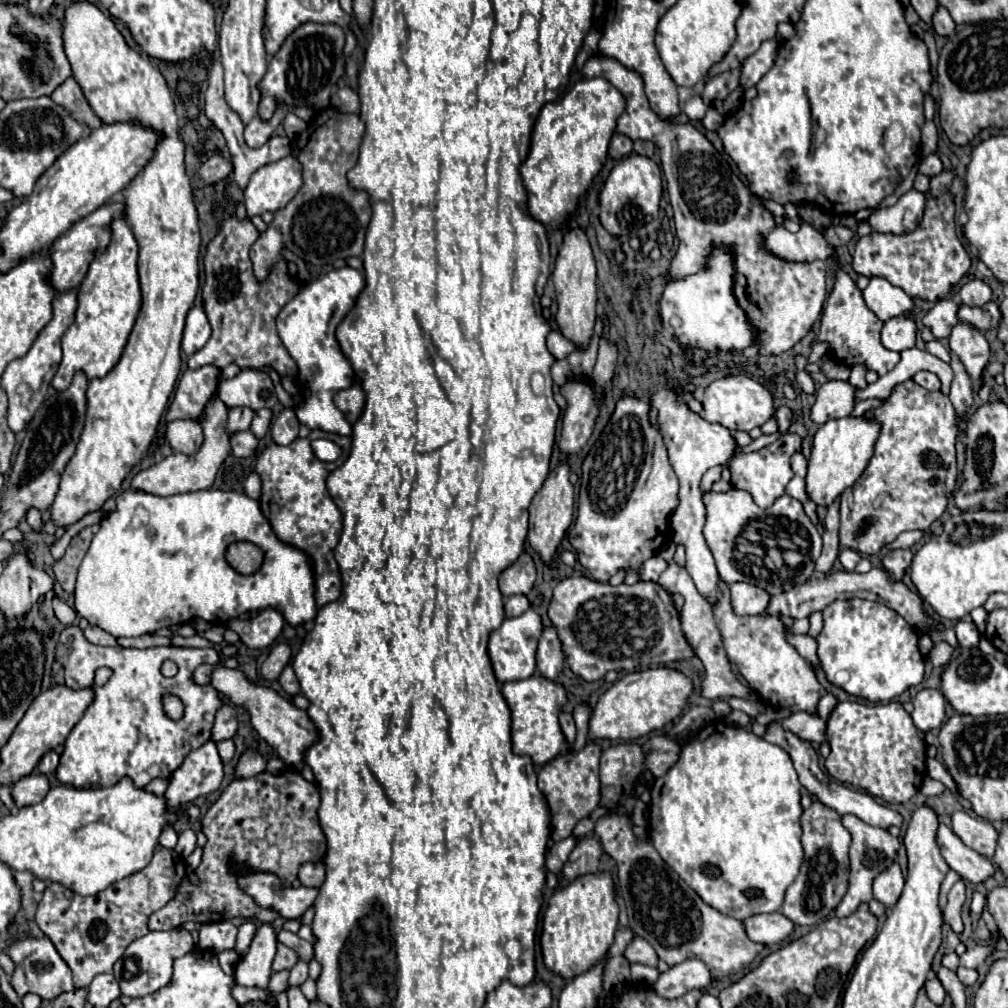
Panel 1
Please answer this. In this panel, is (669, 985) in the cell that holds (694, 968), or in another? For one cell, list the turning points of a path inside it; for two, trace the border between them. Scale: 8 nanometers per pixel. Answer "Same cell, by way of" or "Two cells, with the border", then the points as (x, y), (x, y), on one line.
Same cell, by way of (666, 981)

